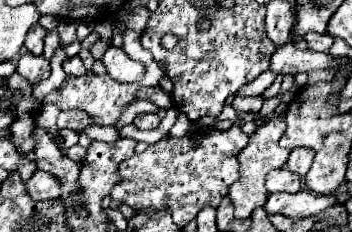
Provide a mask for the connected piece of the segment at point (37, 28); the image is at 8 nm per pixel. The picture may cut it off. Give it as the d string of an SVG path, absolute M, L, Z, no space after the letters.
M34 24L34 26L28 30L28 36L26 36L26 40L24 40L24 48L26 48L28 52L40 56L42 50L44 50L44 36L46 36L46 34L48 34L48 32L46 32L40 24Z

